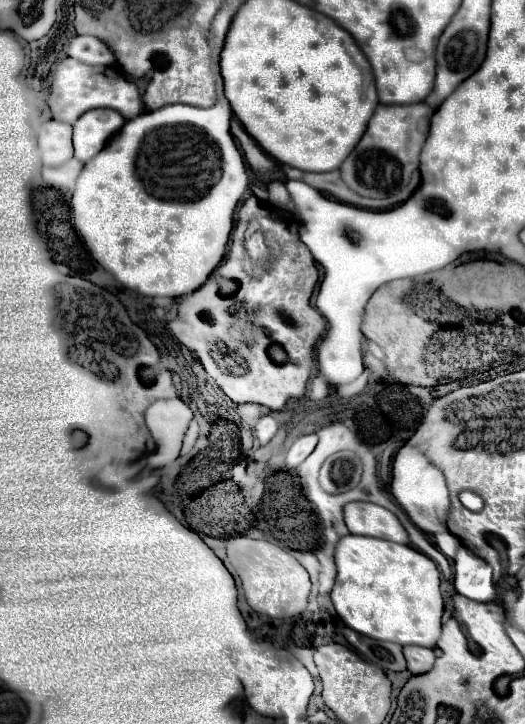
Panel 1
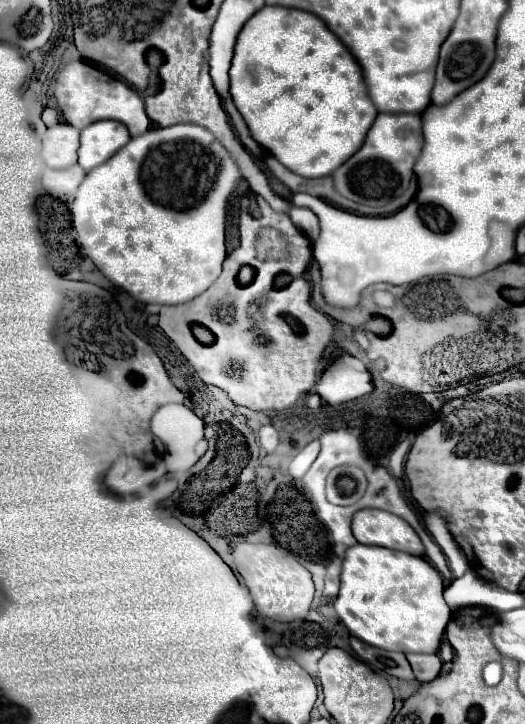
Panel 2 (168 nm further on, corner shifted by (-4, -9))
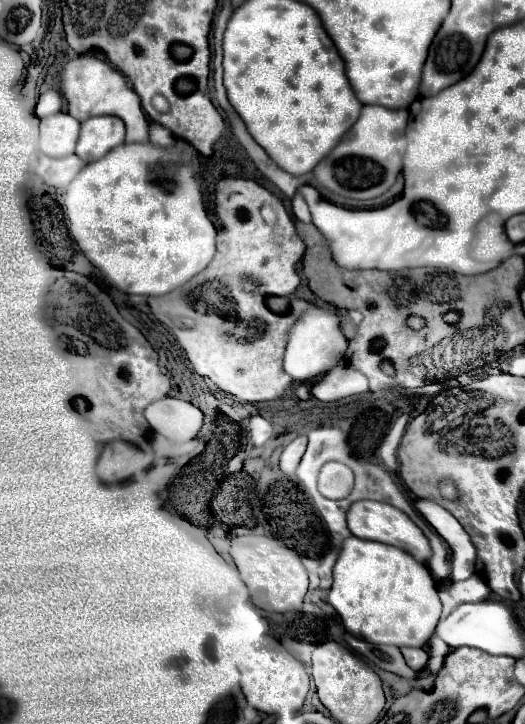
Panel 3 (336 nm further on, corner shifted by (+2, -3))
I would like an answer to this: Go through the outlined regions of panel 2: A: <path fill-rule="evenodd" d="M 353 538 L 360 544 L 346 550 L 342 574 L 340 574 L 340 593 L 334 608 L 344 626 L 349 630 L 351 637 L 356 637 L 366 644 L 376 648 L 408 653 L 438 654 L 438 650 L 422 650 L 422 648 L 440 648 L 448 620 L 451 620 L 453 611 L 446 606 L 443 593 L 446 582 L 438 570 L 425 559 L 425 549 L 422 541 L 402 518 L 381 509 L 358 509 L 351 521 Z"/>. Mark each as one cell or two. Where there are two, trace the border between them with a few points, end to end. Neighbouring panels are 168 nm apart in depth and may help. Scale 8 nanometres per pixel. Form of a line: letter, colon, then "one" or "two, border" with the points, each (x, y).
A: two, border (360, 544), (381, 545), (424, 557)

